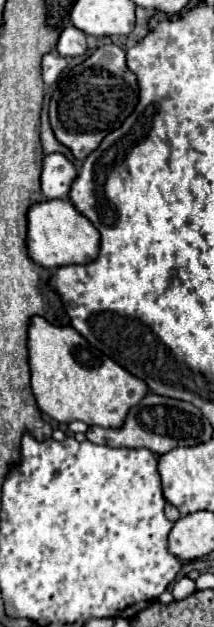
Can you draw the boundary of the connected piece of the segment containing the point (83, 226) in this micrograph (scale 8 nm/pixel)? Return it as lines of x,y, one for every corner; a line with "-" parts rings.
43,200
31,204
27,212
27,250
29,258
45,268
87,264
99,254
99,232
75,210
69,200

